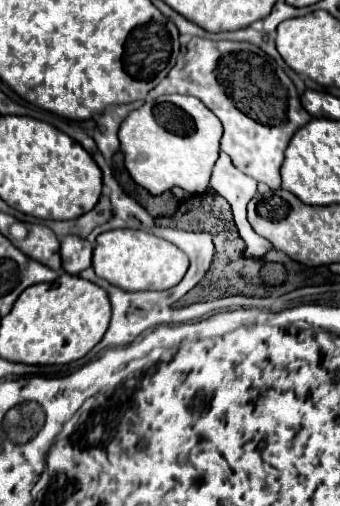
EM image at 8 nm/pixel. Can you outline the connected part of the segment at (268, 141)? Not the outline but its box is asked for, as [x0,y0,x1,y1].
[149,37,313,189]

